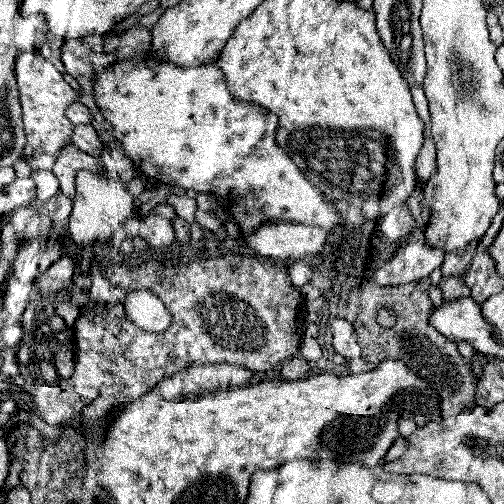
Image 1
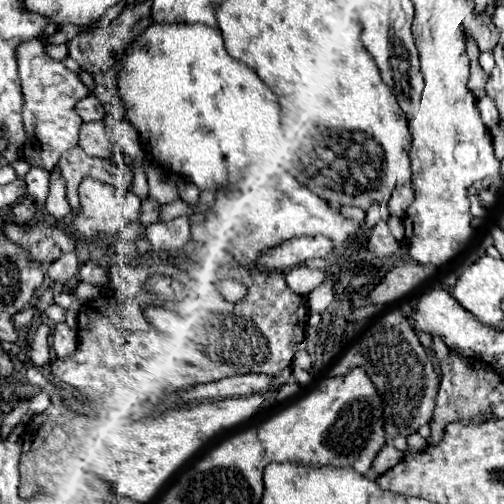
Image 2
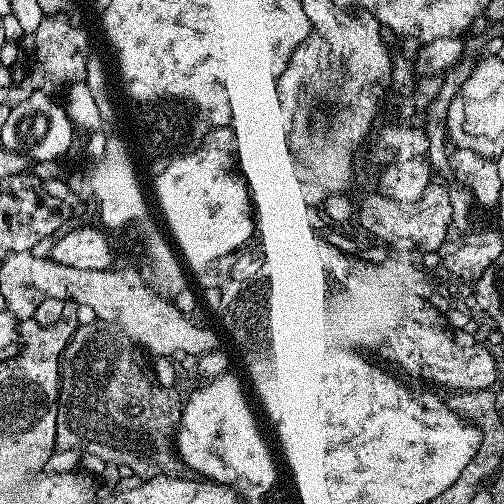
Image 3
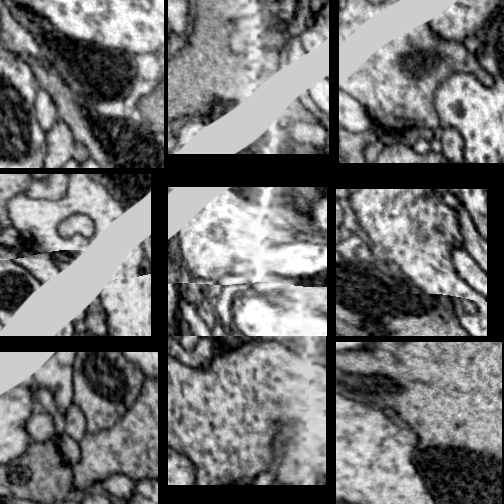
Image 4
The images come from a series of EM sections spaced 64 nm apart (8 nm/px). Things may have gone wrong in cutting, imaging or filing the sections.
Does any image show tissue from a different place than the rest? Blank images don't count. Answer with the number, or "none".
4

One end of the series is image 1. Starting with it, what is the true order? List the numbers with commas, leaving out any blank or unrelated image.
1, 2, 3

